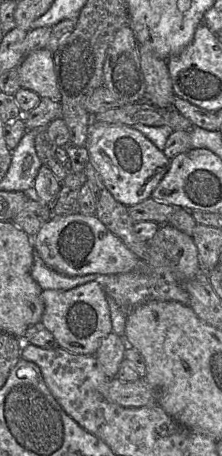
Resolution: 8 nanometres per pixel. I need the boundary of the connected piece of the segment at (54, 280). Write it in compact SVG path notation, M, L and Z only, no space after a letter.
M34 248L31 276L43 290L66 291L79 285L96 281L103 286L109 276L88 274L83 276L68 276L50 268Z

